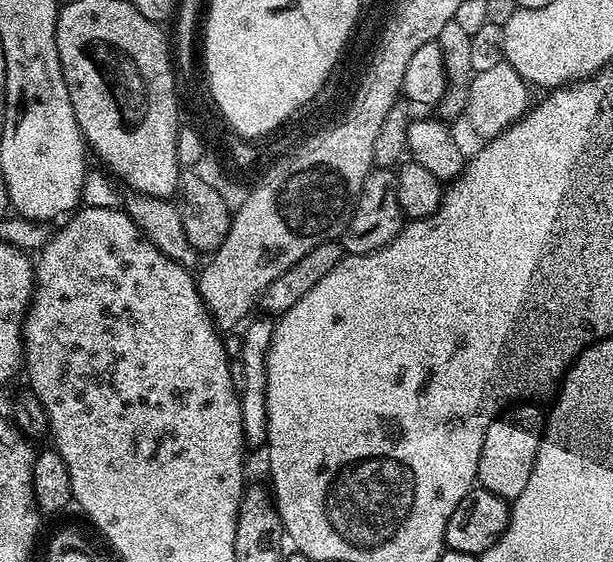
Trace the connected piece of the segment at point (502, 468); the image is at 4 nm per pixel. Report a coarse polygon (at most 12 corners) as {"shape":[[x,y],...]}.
{"shape":[[505,408],[482,441],[477,485],[509,502],[530,479],[546,416]]}

